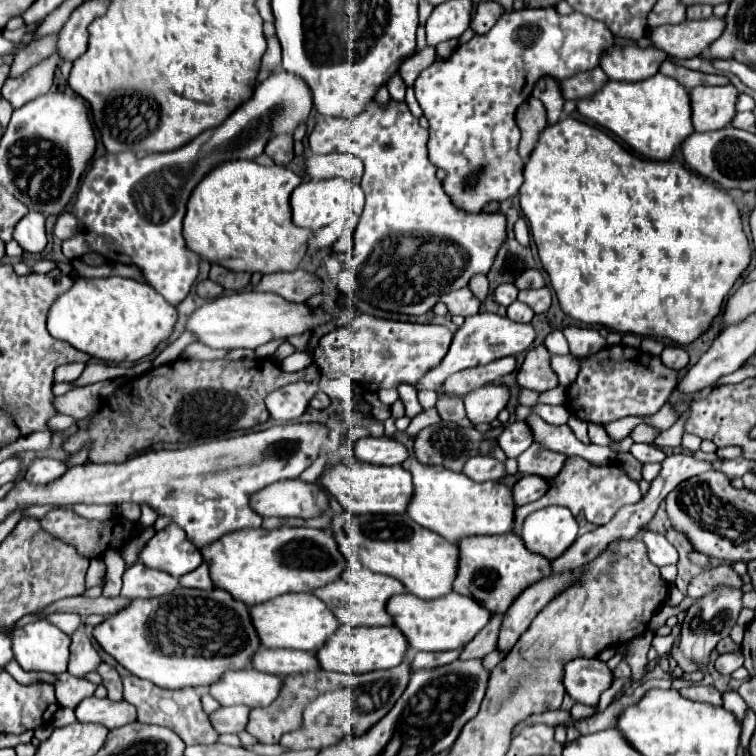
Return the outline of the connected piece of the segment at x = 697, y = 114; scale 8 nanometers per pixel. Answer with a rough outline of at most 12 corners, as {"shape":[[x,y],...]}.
{"shape":[[690,90],[696,132],[720,130],[736,114],[738,90]]}

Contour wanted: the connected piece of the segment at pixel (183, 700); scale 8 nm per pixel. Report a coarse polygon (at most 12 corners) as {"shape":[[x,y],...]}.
{"shape":[[124,678],[140,722],[172,728],[186,746],[218,742],[194,688]]}

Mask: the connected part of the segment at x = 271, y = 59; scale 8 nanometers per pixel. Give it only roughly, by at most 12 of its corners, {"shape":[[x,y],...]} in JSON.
{"shape":[[266,36],[268,50],[262,68],[280,70],[280,42],[276,36]]}

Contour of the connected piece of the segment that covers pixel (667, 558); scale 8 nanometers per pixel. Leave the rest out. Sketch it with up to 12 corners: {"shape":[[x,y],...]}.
{"shape":[[642,530],[656,566],[678,564],[676,548],[658,532]]}

